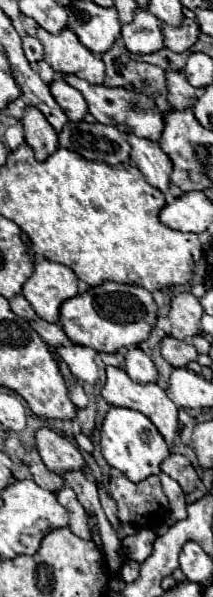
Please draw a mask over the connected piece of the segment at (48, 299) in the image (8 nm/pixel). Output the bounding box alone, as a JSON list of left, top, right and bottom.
[23,259,77,323]

